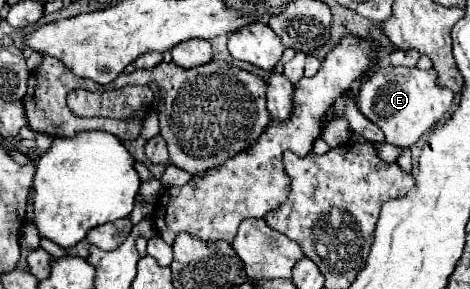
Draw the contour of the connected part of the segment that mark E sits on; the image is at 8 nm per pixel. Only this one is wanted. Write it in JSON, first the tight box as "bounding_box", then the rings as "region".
{"bounding_box":[356,68,454,146],"region":[[[380,68],[360,88],[356,104],[360,112],[378,124],[386,140],[394,146],[412,146],[426,134],[452,106],[454,92],[438,84],[436,70],[418,68]]]}

